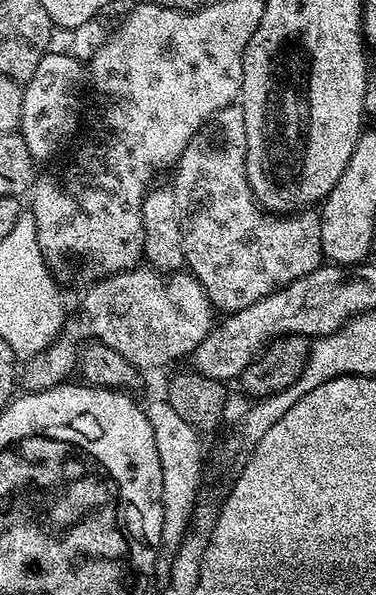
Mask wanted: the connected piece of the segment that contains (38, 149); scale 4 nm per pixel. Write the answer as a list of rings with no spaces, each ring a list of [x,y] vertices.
[[[75,54],[49,55],[38,61],[38,69],[34,69],[34,77],[23,84],[24,105],[18,133],[26,141],[33,160],[48,159],[60,147],[60,142],[75,129],[72,110],[76,107],[76,99],[72,94],[76,91],[76,82],[82,79],[82,63],[75,59]]]

